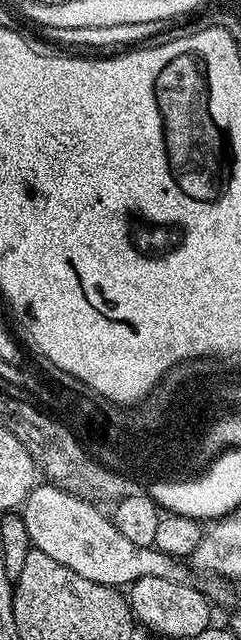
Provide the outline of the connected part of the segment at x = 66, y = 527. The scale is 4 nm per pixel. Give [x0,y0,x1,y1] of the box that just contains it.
[21,484,190,588]

